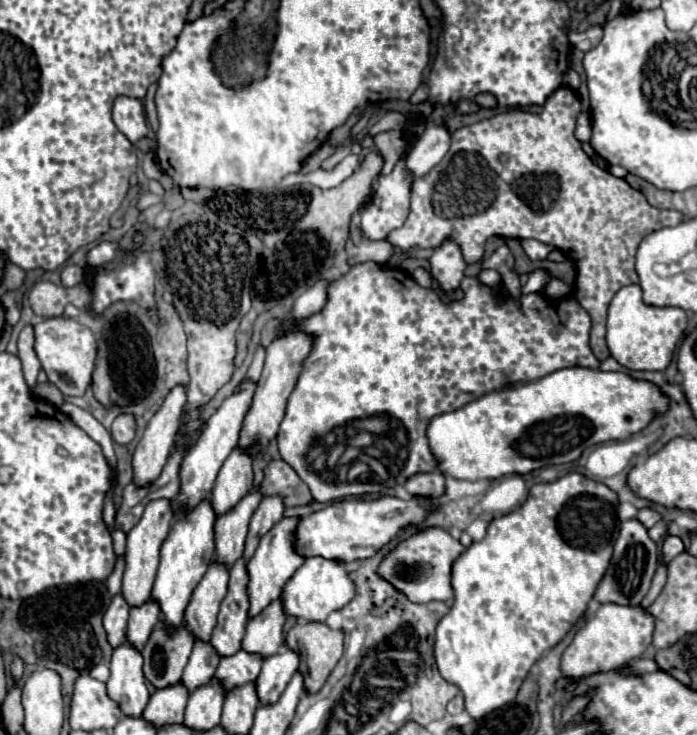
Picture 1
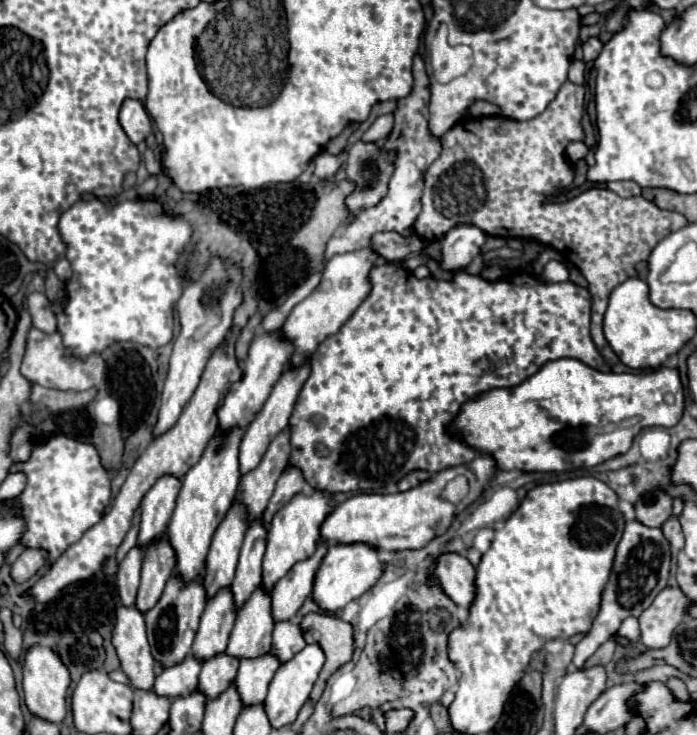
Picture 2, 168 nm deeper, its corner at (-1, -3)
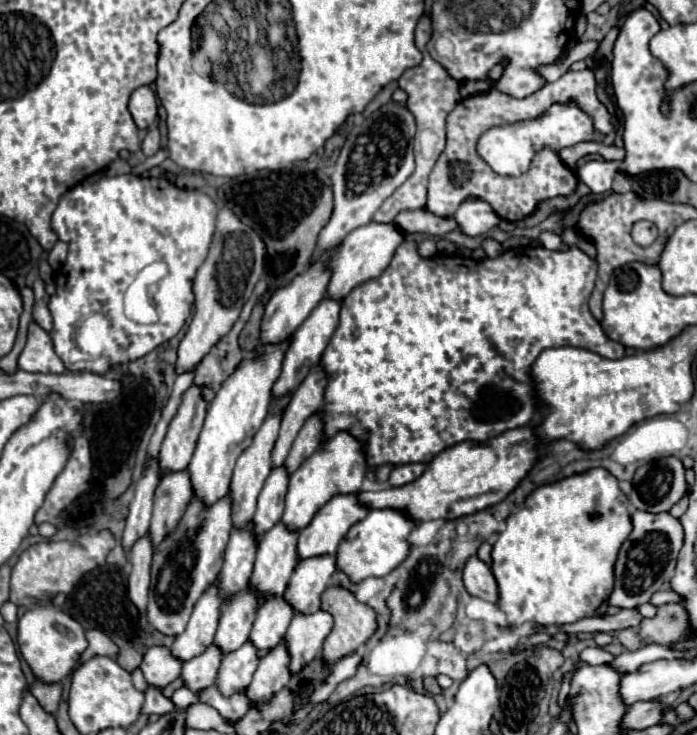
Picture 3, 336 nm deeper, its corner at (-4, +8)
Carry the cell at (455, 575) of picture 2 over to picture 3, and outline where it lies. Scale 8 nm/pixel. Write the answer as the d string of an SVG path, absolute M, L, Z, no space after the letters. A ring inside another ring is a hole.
M470 556L466 566L464 566L464 588L468 594L482 598L486 602L496 602L498 600L498 588L494 584L494 576L490 572L490 566L484 564L478 556Z

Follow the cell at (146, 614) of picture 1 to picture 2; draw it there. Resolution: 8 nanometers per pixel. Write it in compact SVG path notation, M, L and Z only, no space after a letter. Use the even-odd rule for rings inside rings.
M167 537L155 539L147 545L141 569L141 587L135 601L139 611L145 613L159 601L163 587L175 569L175 561L175 549L171 547Z

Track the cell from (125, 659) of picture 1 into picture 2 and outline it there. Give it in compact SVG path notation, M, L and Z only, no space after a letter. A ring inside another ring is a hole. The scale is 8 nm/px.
M121 605L117 609L113 645L117 649L121 669L129 675L131 685L137 689L151 689L155 681L153 673L155 659L147 643L143 613L135 605L131 607Z

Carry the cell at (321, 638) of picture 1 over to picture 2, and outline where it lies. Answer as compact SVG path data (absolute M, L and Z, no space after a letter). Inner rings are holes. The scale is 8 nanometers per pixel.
M309 613L301 621L307 643L319 643L325 651L325 667L319 673L319 679L313 685L309 701L315 705L325 689L327 679L345 663L351 661L355 643L353 643L353 625L329 615L329 613Z

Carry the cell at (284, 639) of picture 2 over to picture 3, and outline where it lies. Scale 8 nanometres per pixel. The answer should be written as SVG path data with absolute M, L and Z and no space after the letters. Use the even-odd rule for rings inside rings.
M318 556L314 560L300 560L286 588L286 602L294 612L310 614L320 610L320 594L336 572L334 556Z

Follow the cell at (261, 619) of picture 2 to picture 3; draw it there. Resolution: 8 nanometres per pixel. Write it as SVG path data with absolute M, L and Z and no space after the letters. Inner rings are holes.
M278 522L262 538L254 562L254 572L248 582L248 590L256 594L258 606L262 606L268 598L284 594L298 562L294 548L296 538L298 532L286 530L282 522Z

